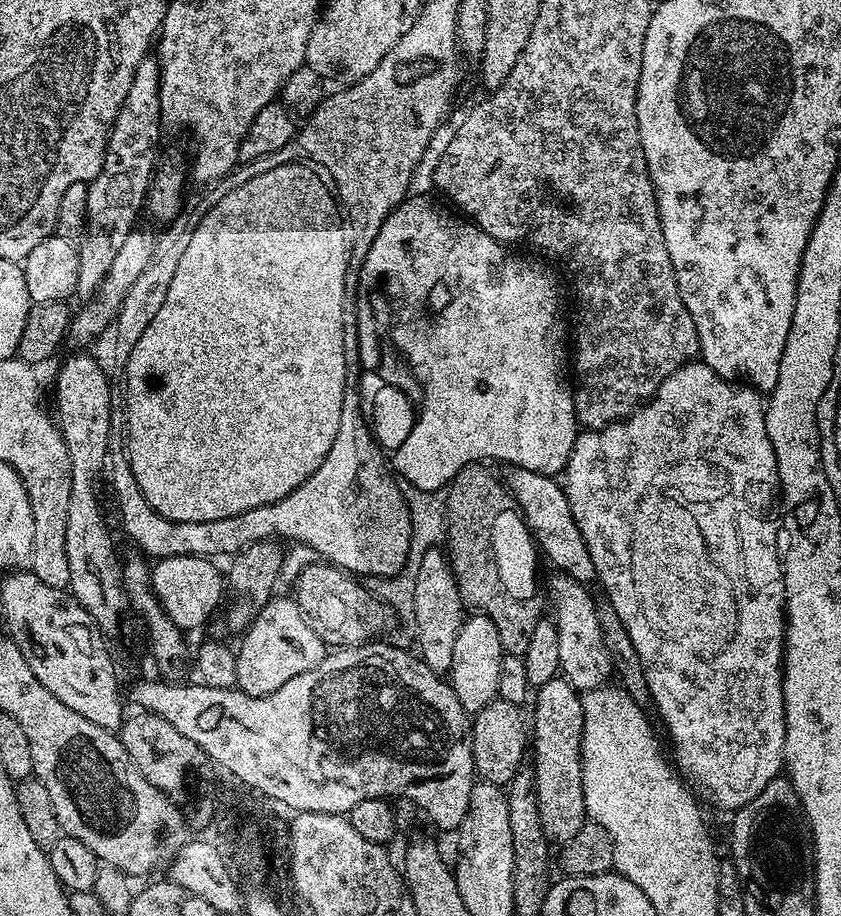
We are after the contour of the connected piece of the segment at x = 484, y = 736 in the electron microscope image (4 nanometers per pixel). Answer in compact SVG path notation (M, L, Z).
M494 699L481 712L471 717L472 753L476 776L483 783L507 786L517 779L516 771L526 760L530 748L530 728L524 724L521 705L511 704L502 699Z

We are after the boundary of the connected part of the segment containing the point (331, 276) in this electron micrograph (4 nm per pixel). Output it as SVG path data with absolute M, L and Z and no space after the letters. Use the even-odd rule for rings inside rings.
M304 162L273 164L272 167L266 170L266 174L258 174L254 178L250 178L250 182L246 182L243 186L239 186L238 190L233 190L230 194L226 194L226 198L222 198L216 203L200 220L199 224L196 225L194 234L191 235L190 242L187 243L187 249L183 251L182 258L178 260L178 266L175 267L174 276L170 281L170 288L162 306L158 309L158 314L151 319L142 336L138 338L138 342L135 342L133 348L126 354L125 360L128 360L124 364L124 388L128 391L126 459L130 470L134 474L134 482L138 482L138 490L142 490L146 502L153 510L158 514L162 514L168 520L173 520L174 522L214 522L218 518L230 518L231 516L242 514L246 510L254 510L258 506L266 506L267 504L278 502L282 498L286 498L286 494L290 494L302 482L308 480L314 474L314 470L318 470L318 466L322 466L326 454L330 454L330 446L334 446L334 434L338 434L338 422L342 418L344 391L350 387L350 380L348 380L350 367L347 364L346 350L342 342L342 334L344 333L342 302L346 299L347 292L344 291L348 288L348 275L350 275L348 267L350 240L346 235L346 224L342 219L342 208L338 203L337 197L329 188L325 177L319 171L316 171L316 173L311 172L311 170L316 171Z

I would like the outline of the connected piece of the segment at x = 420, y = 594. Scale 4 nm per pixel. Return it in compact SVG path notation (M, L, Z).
M430 548L420 557L418 570L412 588L412 609L410 614L416 618L420 640L416 648L419 657L436 673L449 673L453 662L454 642L457 631L464 620L464 603L460 597L459 581L454 576L447 555L439 548Z

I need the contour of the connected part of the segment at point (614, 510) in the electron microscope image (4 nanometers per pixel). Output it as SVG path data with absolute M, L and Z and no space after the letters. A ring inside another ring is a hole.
M689 362L682 365L678 370L667 376L658 386L652 399L641 404L631 416L616 421L614 424L607 424L604 428L595 430L584 430L577 435L576 445L568 459L568 466L562 473L562 487L566 498L570 502L570 510L574 514L574 522L578 522L578 530L582 530L582 538L586 538L586 550L590 550L590 558L594 558L596 567L596 580L604 587L603 595L613 604L617 611L618 618L629 634L630 642L634 644L642 666L645 668L646 682L649 683L649 692L652 695L651 707L656 708L668 736L672 739L672 752L675 767L679 775L685 781L697 784L714 803L720 808L735 810L746 806L775 778L781 775L784 768L784 743L786 742L786 718L784 717L784 630L786 627L786 613L784 610L784 570L780 563L780 554L776 551L776 533L778 531L778 501L782 496L780 487L780 475L776 469L776 455L774 446L770 442L770 434L766 434L766 422L764 421L764 408L759 395L751 387L735 388L737 385L731 380L723 380L718 373L706 363Z

